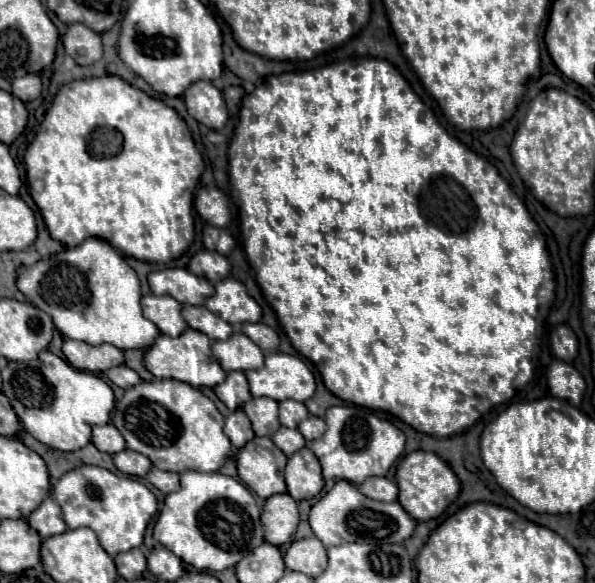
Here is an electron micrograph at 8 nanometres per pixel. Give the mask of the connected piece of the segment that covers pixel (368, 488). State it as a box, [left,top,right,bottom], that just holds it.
[358,478,398,502]

